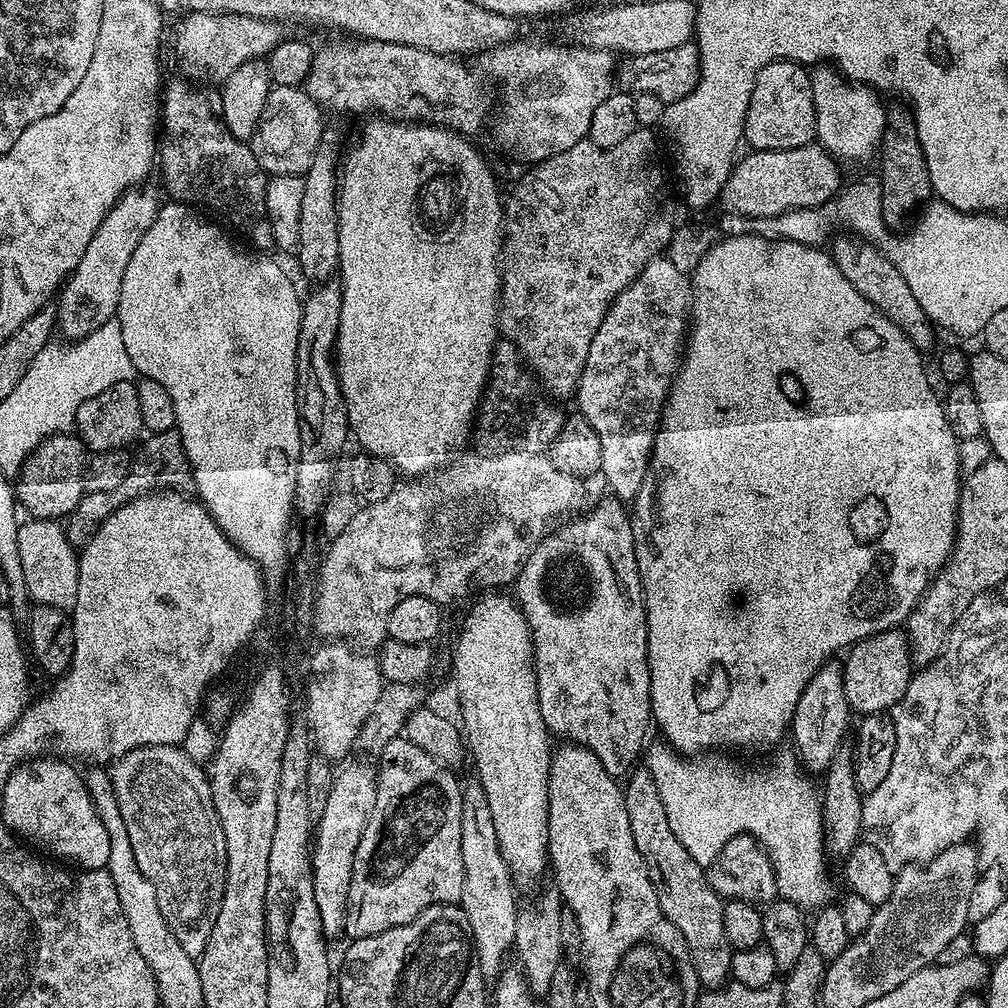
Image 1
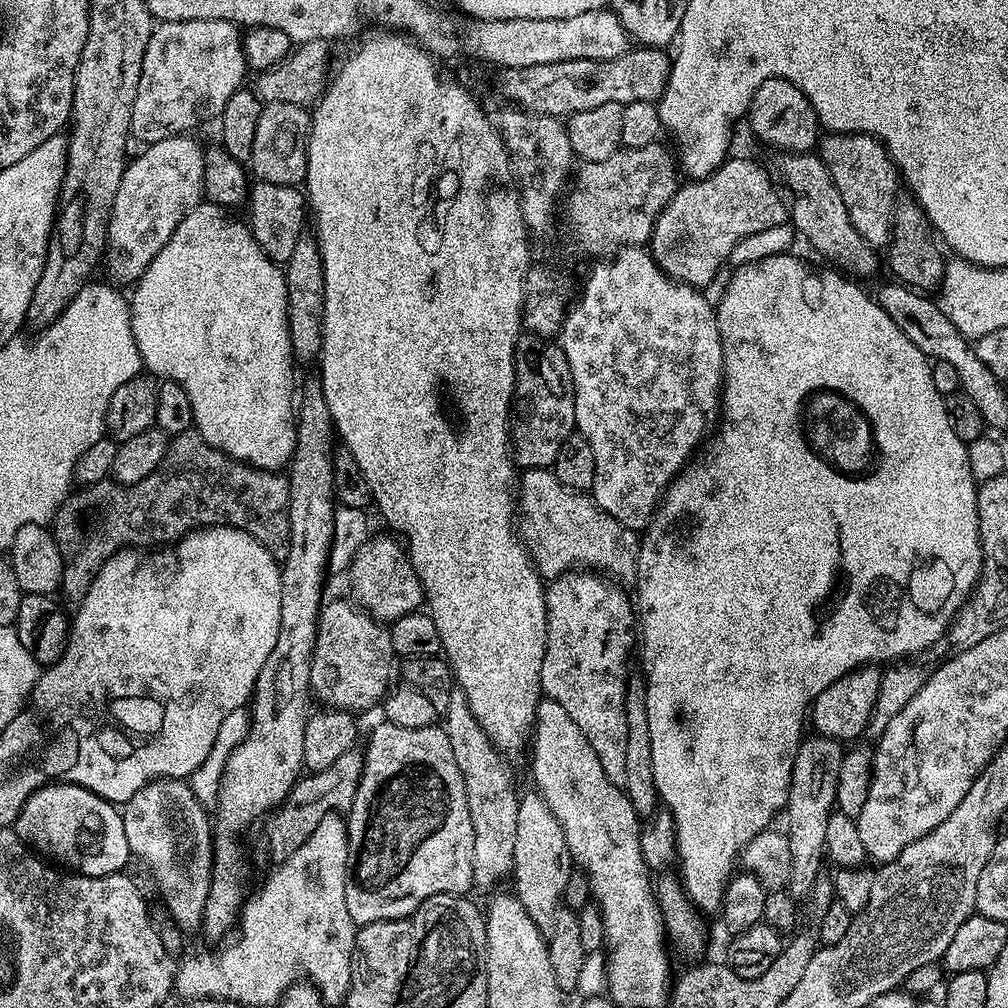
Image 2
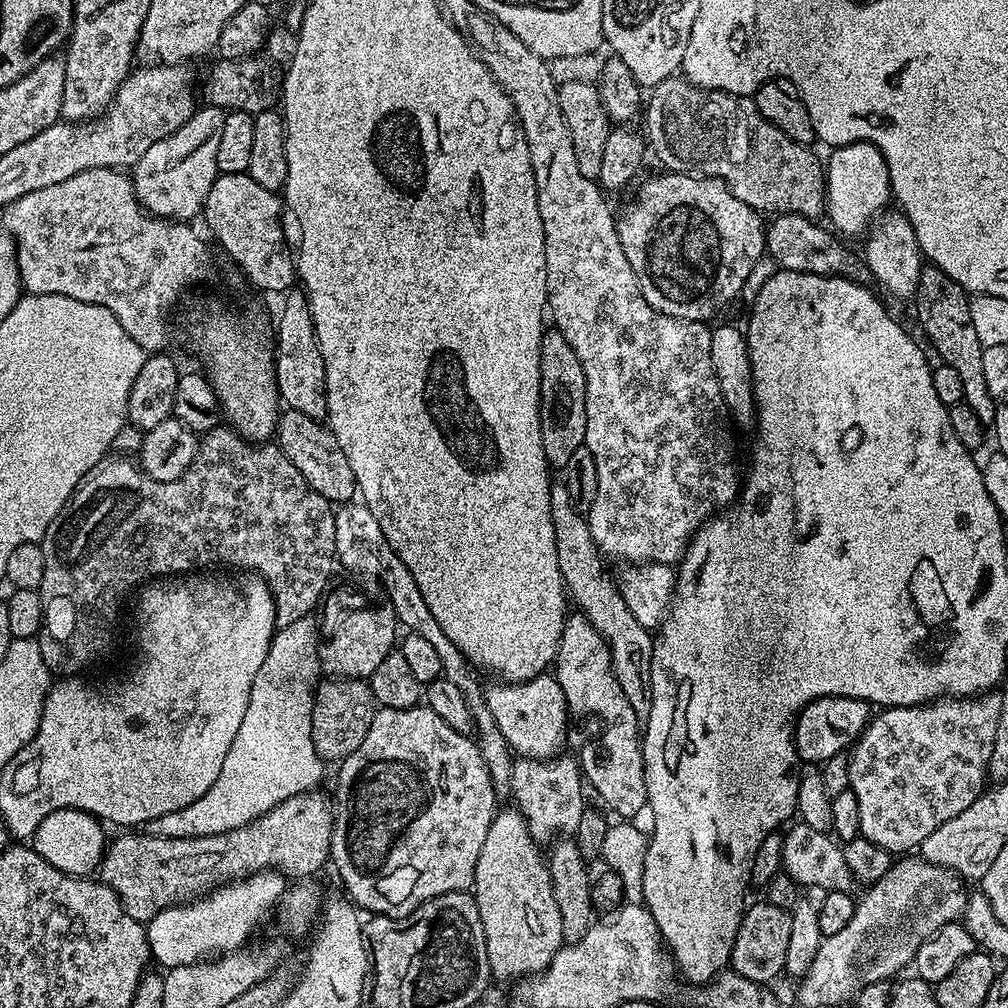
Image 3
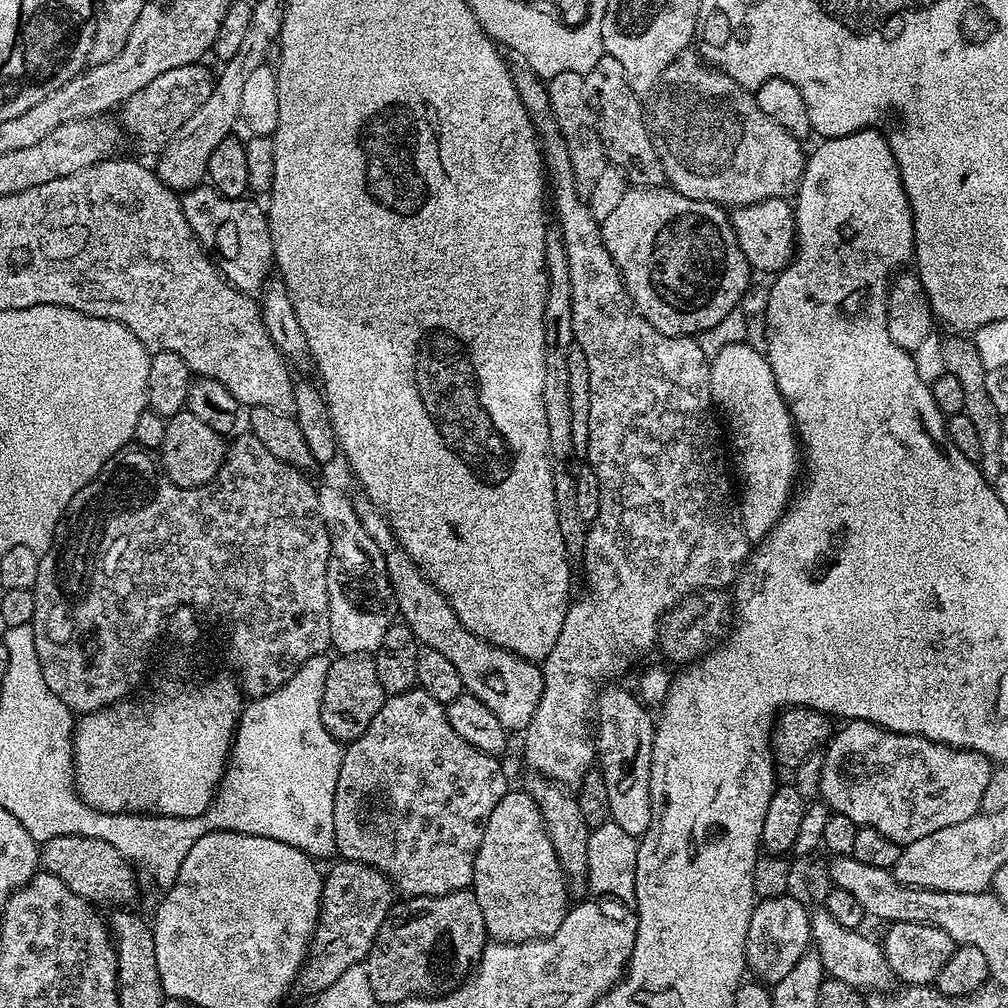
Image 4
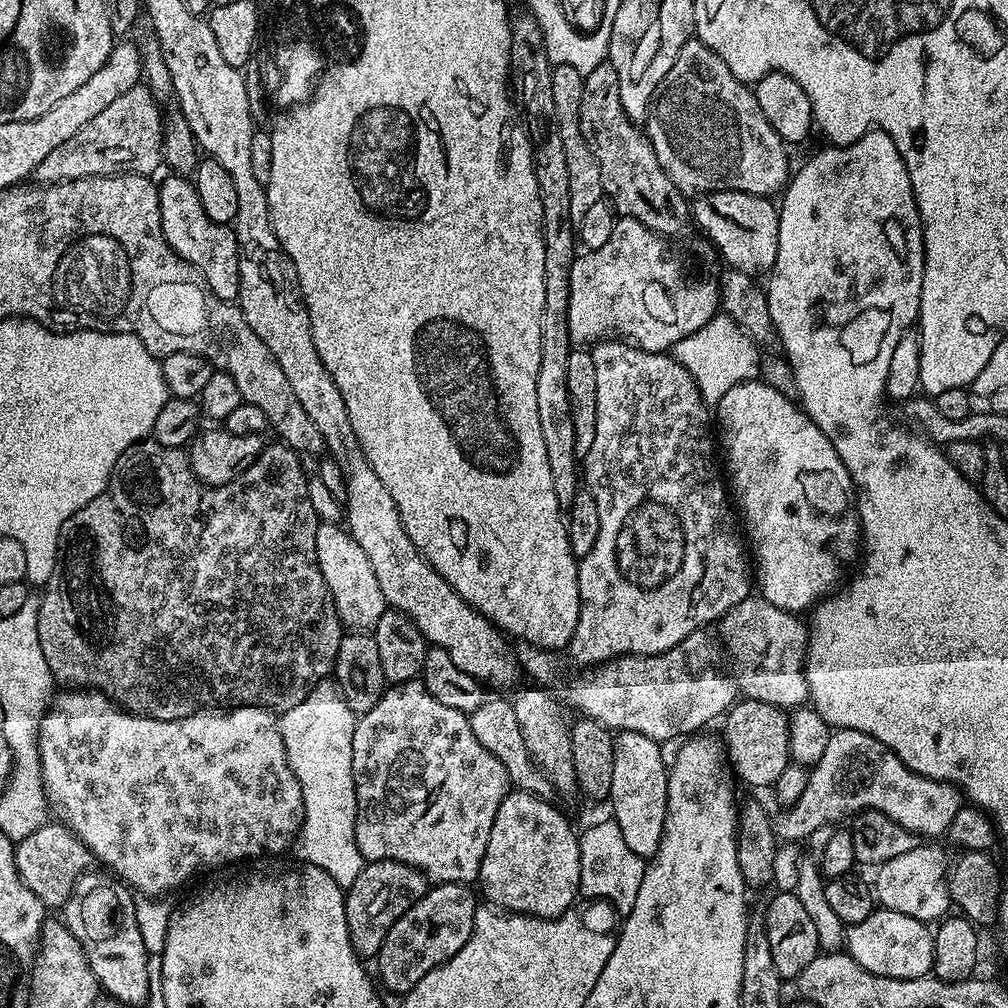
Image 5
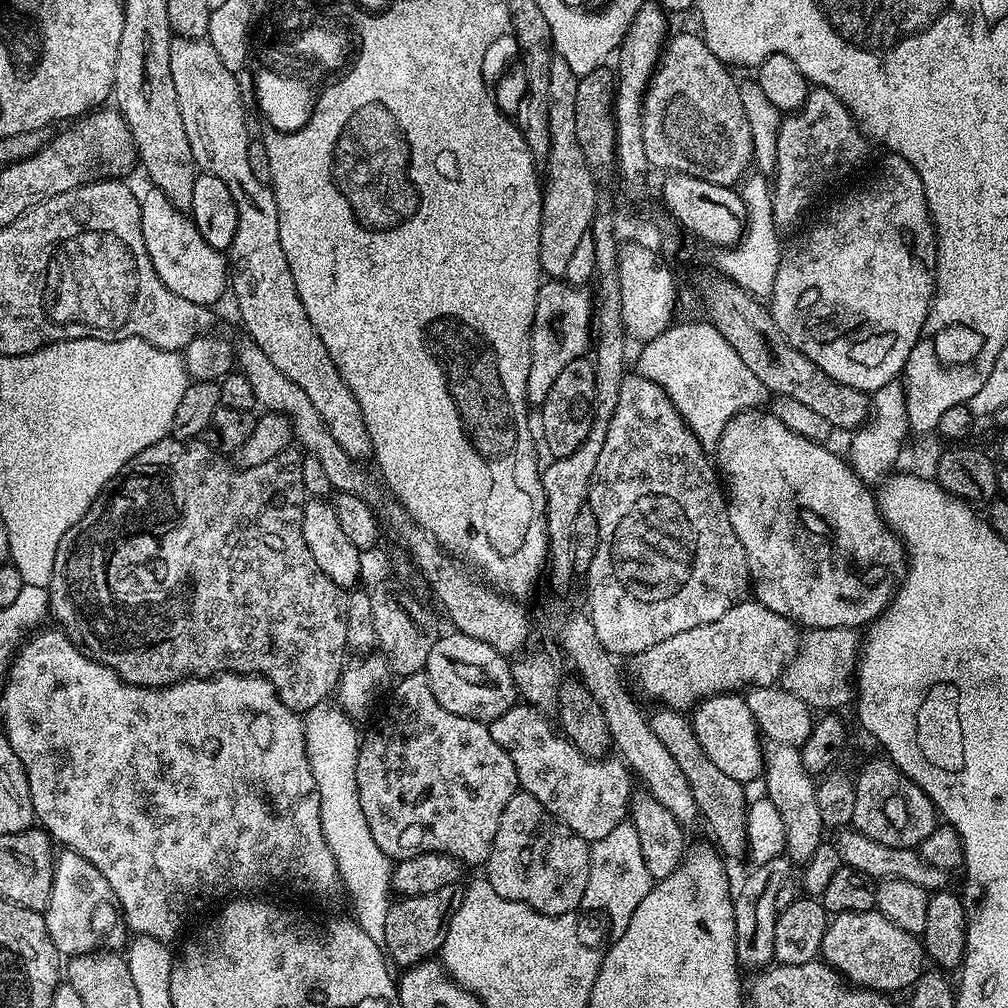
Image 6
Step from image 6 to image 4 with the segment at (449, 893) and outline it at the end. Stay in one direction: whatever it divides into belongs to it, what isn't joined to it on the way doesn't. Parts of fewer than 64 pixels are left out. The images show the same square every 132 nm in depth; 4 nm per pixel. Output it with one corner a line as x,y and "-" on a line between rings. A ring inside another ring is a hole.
470,890
445,896
418,896
397,903
376,935
366,967
377,1005
391,1006
411,996
439,996
461,983
475,968
488,931

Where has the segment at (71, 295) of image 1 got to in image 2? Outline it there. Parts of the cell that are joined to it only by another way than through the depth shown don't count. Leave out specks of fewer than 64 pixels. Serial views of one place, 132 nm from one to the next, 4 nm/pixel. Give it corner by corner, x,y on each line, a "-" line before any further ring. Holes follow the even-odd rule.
188,134
162,138
147,145
141,156
133,155
127,161
108,219
108,244
120,251
117,256
107,257
113,281
121,280
131,285
139,280
158,250
166,246
178,222
182,222
187,212
201,203
204,196
205,149
200,148
199,142
192,138

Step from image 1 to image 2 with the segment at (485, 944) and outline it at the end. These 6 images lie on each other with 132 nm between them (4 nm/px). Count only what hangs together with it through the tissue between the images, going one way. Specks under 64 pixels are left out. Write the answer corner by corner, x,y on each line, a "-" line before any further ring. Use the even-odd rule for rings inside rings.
459,686
453,687
450,694
450,706
442,713
442,727
446,735
450,738
450,746
454,746
454,758
458,762
458,770
462,770
462,782
466,782
466,802
470,806
470,822
474,822
474,858
472,859
472,883
477,889
479,888
492,888
497,887
496,880
500,880
505,875
506,877
511,873
512,863
514,862
514,834
518,834
518,806
520,805
520,796
516,792
516,784
512,781
512,772
508,769
505,753
500,749
495,748
490,742
490,738
486,734
486,730
482,730
482,726
478,722
478,718
474,716
474,710
468,705
468,698
463,689

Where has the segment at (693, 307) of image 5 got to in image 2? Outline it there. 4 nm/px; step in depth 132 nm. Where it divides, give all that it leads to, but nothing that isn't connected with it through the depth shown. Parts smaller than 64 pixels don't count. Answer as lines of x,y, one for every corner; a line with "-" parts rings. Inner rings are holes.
729,158
709,176
684,183
677,187
674,198
670,198
662,214
656,217
650,241
650,255
669,278
682,284
689,284
697,290
707,289
707,284
719,274
720,267
728,264
729,254
738,242
742,242
742,238
758,234
760,230
766,230
775,224
783,224
790,216
789,209
785,201
784,204
780,201
767,170
752,160

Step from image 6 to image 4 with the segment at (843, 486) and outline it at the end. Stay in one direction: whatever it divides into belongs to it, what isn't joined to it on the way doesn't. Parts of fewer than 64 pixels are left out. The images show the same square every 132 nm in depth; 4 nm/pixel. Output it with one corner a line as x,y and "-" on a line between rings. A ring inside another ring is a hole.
748,343
723,346
716,356
711,357
708,373
712,402
715,411
722,417
722,424
726,429
730,460
734,465
735,479
738,481
740,521
749,542
760,542
778,522
778,518
784,513
784,509
794,495
794,489
797,487
796,471
799,473
802,468
802,449
796,434
796,422
778,390
778,382
774,378
774,370
770,370
767,355

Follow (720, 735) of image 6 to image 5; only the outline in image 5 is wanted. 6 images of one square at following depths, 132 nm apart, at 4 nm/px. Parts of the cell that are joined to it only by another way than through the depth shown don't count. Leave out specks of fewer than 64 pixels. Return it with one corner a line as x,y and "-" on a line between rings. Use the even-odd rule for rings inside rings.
747,698
734,703
723,717
722,743
726,749
726,759
735,775
739,779
741,776
750,787
771,789
778,774
782,774
782,770
786,770
790,763
792,755
788,717
789,713
783,708

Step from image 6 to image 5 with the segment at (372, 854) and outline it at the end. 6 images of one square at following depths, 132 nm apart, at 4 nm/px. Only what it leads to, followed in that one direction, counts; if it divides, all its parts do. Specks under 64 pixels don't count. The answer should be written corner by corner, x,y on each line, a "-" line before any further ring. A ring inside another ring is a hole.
325,678
318,680
310,690
310,694
294,710
286,710
279,713
278,723
282,742
286,746
286,758
290,762
290,770
294,772
294,778
298,778
298,786
302,786
302,798
304,799
304,821
300,823
298,844
300,840
300,852
307,863
318,866
334,878
341,886
347,886
358,878
358,874
366,863
364,855
358,850
354,838
354,826
356,825
356,787
354,786
354,770
352,759
354,758
354,742
352,735
356,729
357,713
346,706
342,698
339,686
335,679

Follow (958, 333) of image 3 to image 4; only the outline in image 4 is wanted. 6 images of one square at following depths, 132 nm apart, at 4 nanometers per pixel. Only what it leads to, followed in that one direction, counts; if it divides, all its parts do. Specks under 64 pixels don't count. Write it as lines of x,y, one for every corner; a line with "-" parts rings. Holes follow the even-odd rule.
950,336
942,346
942,364
941,367
948,373
953,374
961,383
961,389
965,394
963,403
963,415
970,418
973,427
977,432
977,439
981,444
981,454
976,463
980,472
989,482
1003,475
1004,469
1001,466
1001,454
999,454
999,443
1002,440
1001,422
1002,413
998,411
990,399
990,394
986,393
985,374
987,368
984,366
981,358
978,357
975,343
962,336

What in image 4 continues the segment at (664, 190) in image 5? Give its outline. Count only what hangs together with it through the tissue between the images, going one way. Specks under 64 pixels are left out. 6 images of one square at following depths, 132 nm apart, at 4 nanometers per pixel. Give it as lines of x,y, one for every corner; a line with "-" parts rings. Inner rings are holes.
607,54
598,58
594,70
584,73
584,81
586,98
596,116
596,129
602,138
609,161
623,171
629,185
637,188
661,187
666,179
662,162
651,142
645,105
641,97
630,90
630,82
626,82
626,73
623,72
618,58

